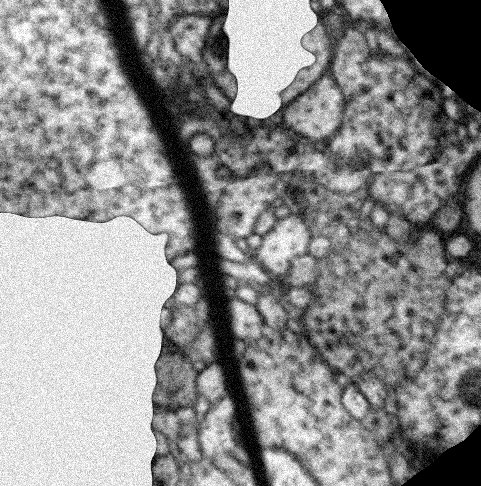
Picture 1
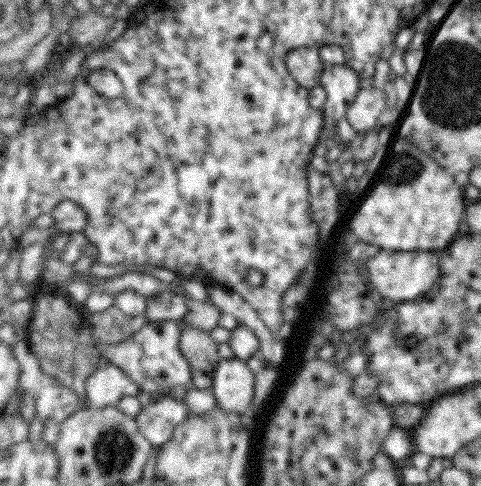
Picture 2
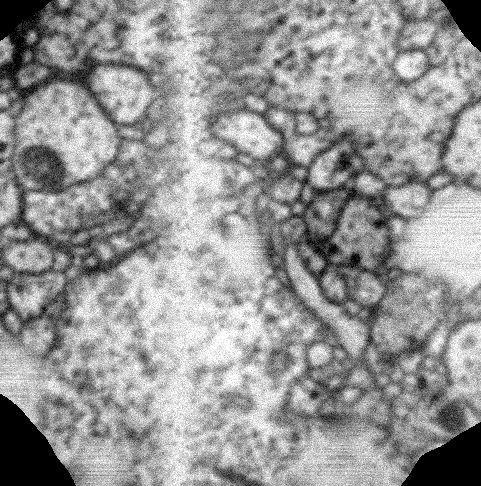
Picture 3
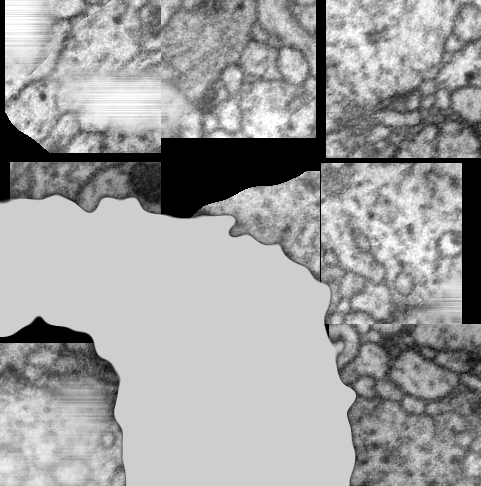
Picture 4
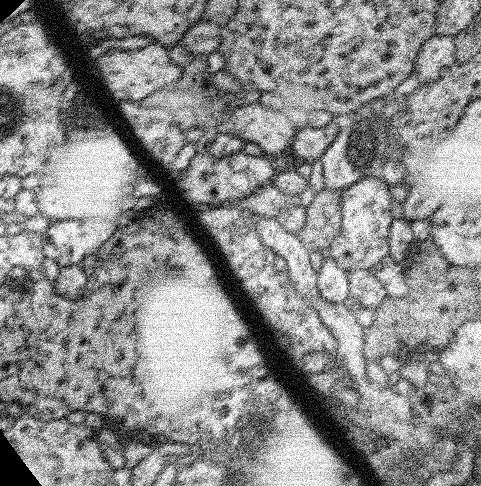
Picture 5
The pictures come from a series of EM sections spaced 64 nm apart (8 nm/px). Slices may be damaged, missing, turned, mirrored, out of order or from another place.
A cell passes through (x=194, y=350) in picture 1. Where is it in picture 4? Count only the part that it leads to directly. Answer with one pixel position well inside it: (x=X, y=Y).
(x=268, y=110)

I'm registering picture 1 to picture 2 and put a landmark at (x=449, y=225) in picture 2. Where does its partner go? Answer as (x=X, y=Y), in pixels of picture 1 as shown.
(x=322, y=44)

